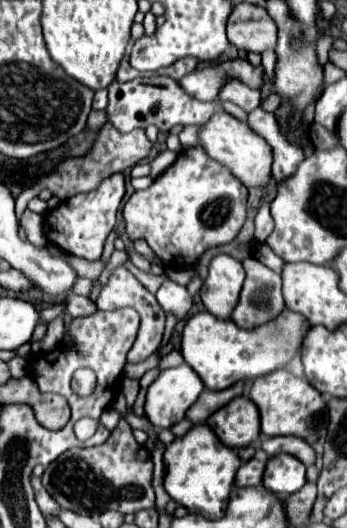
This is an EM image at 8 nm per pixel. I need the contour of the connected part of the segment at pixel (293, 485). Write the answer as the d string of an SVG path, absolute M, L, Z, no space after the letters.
M271 457L267 461L267 469L263 475L263 485L275 495L291 495L297 493L305 485L305 465L291 457Z

